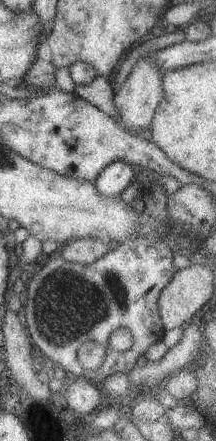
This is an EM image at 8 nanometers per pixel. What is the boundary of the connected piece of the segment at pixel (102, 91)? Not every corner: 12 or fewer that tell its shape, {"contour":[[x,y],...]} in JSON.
{"contour":[[96,76],[73,91],[108,117],[118,119],[111,79]]}

